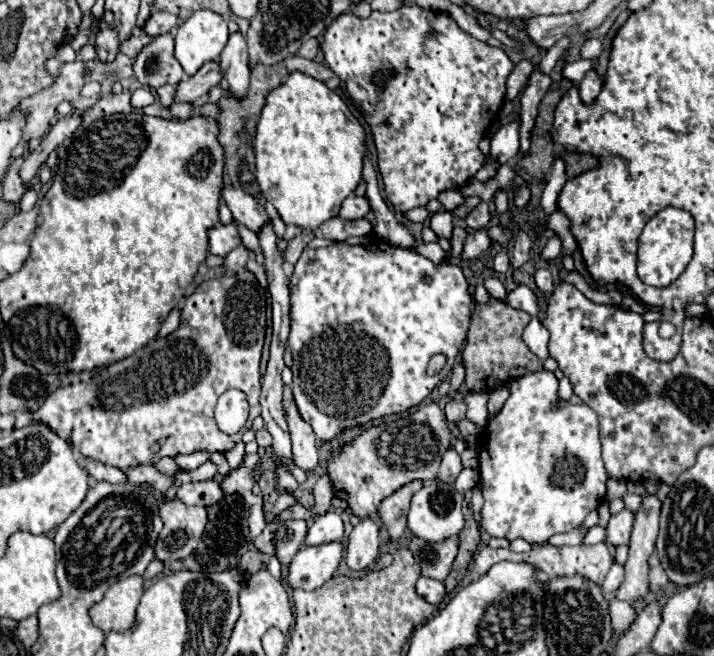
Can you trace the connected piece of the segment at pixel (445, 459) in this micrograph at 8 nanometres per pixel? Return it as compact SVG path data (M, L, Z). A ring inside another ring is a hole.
M448 448L442 456L442 462L440 462L440 470L438 470L438 480L444 482L444 484L454 484L456 476L460 474L462 470L462 464L460 464L460 456L456 454L454 448Z

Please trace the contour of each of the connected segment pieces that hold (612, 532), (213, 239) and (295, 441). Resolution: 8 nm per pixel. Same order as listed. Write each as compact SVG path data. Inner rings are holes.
M622 510L618 514L614 514L606 526L606 544L612 546L624 546L628 544L630 538L630 530L632 530L632 522L634 522L634 514L630 510Z
M230 222L230 224L216 224L214 228L208 230L208 238L210 238L210 254L226 256L232 248L240 246L238 228L236 228L234 222Z
M284 386L284 412L286 412L286 422L290 430L290 440L292 440L292 458L302 470L312 470L318 464L318 448L316 448L316 436L312 432L312 426L302 420L296 402L292 398L292 388Z

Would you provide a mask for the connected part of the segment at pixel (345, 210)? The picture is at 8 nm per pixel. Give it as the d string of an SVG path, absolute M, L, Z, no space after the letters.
M348 196L344 200L344 204L340 206L340 218L344 220L360 220L364 218L366 214L370 212L370 206L368 206L368 200L366 198L358 198L358 196Z

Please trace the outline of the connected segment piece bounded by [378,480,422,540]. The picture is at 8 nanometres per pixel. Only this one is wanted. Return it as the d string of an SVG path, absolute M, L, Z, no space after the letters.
M412 480L404 484L404 488L398 488L392 496L384 498L378 512L380 518L390 534L390 540L398 540L406 530L406 516L410 510L410 498L414 492L422 488L422 480Z

